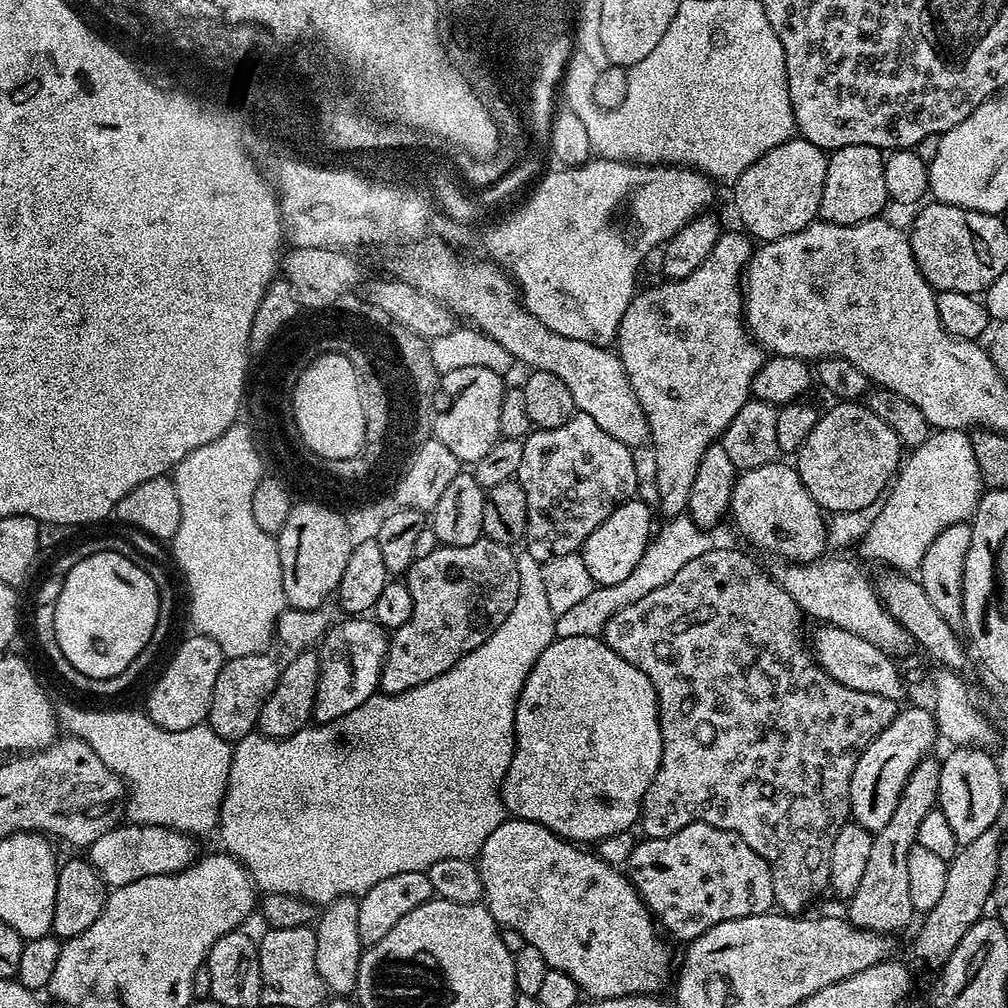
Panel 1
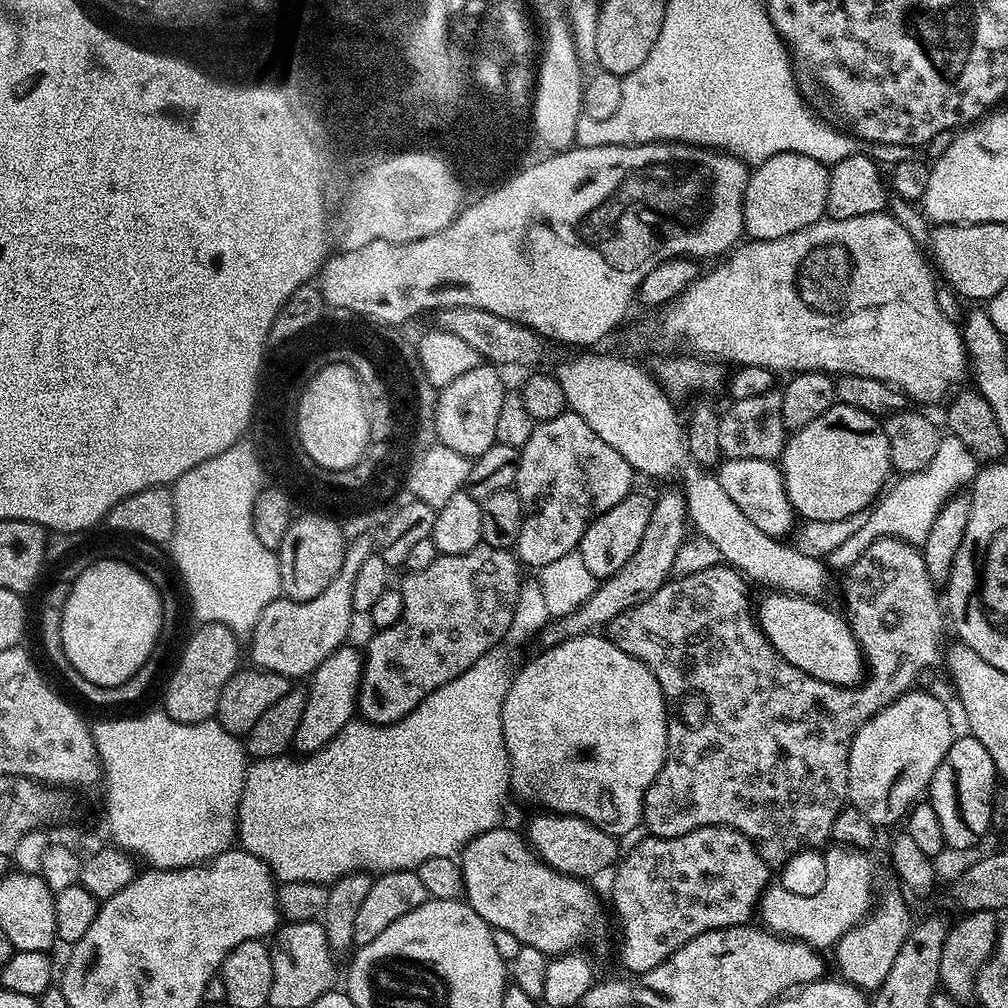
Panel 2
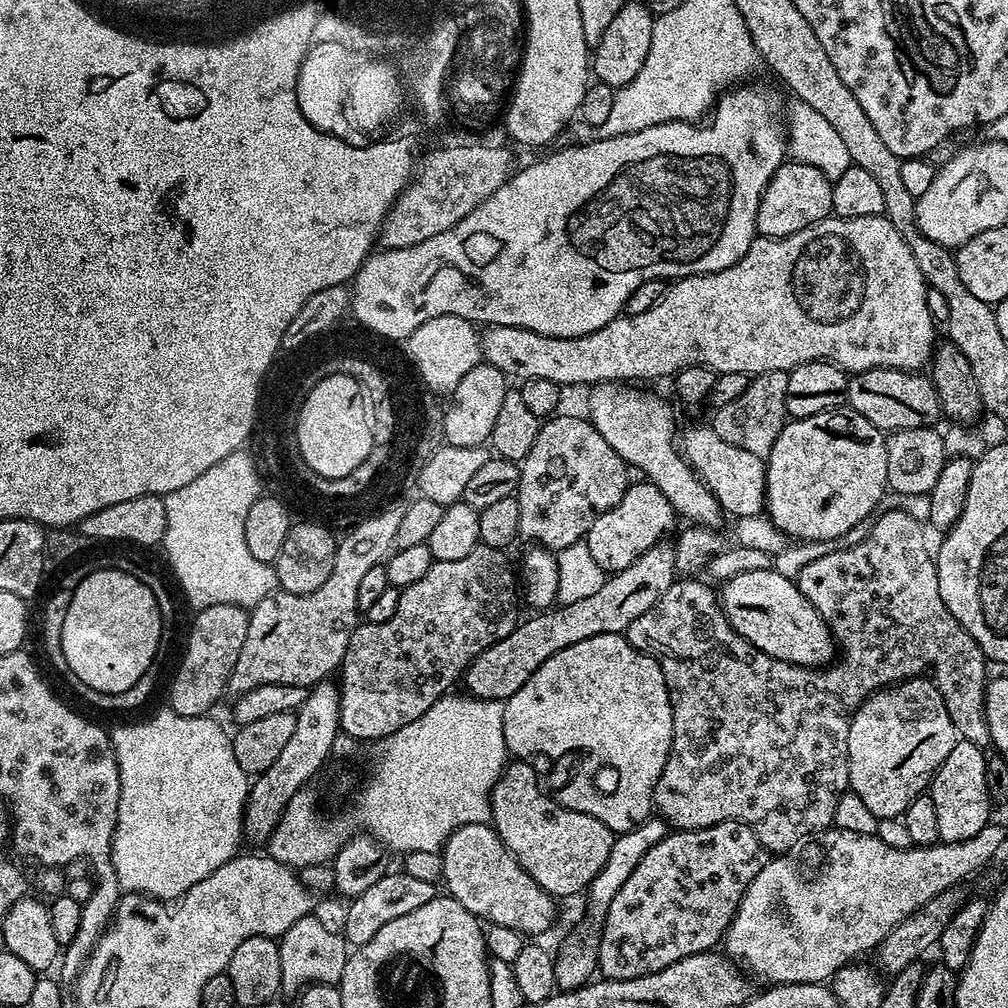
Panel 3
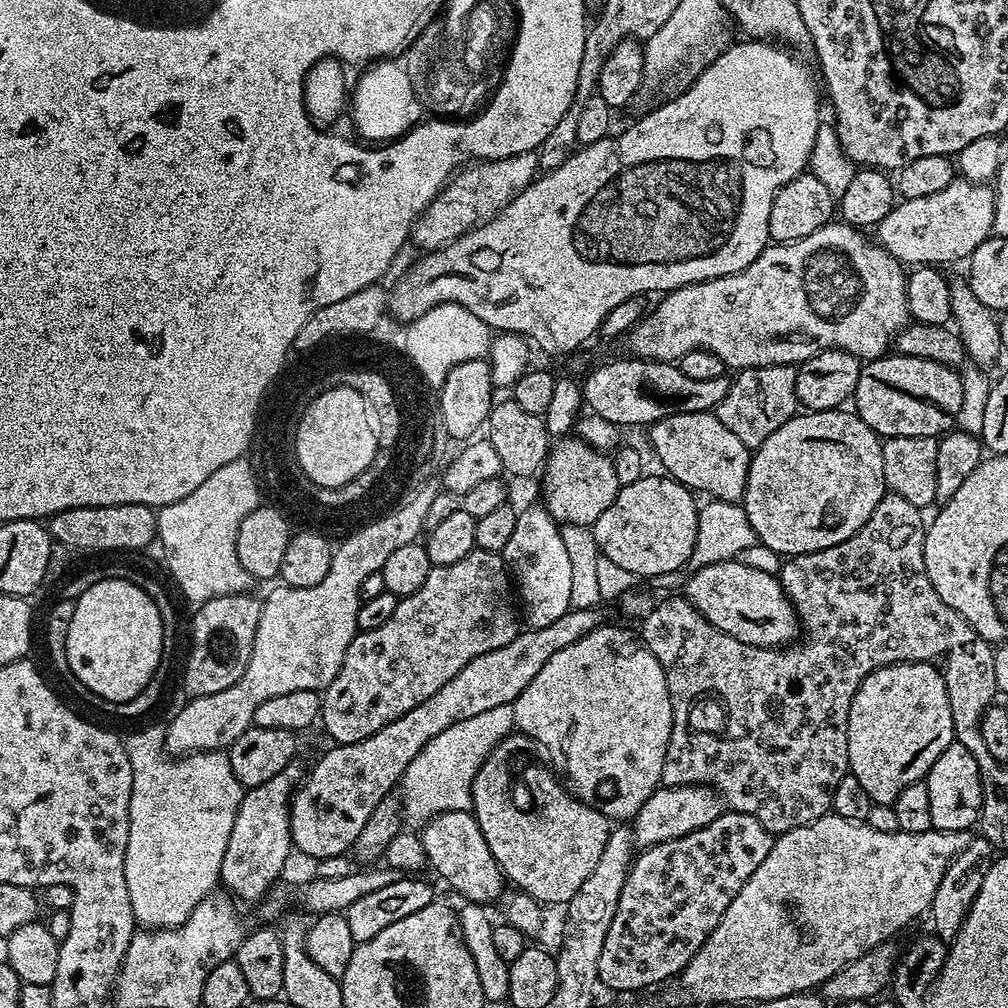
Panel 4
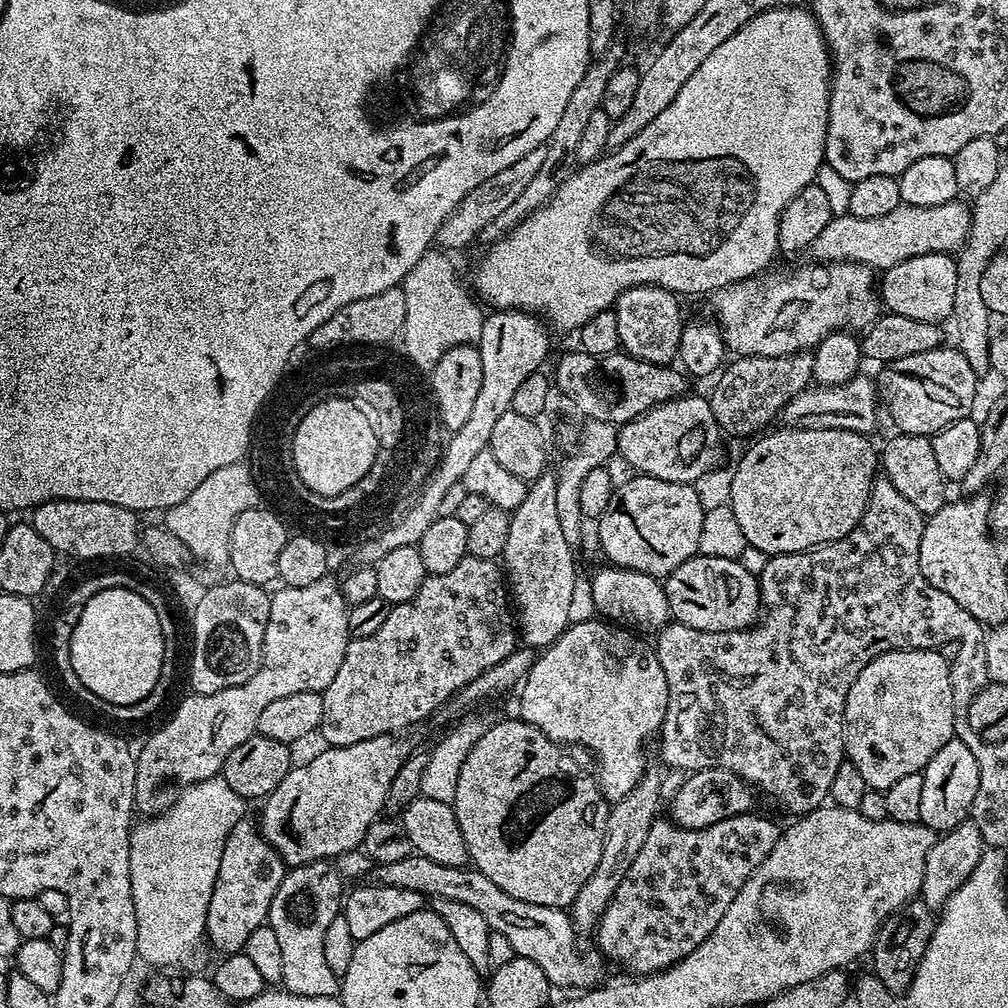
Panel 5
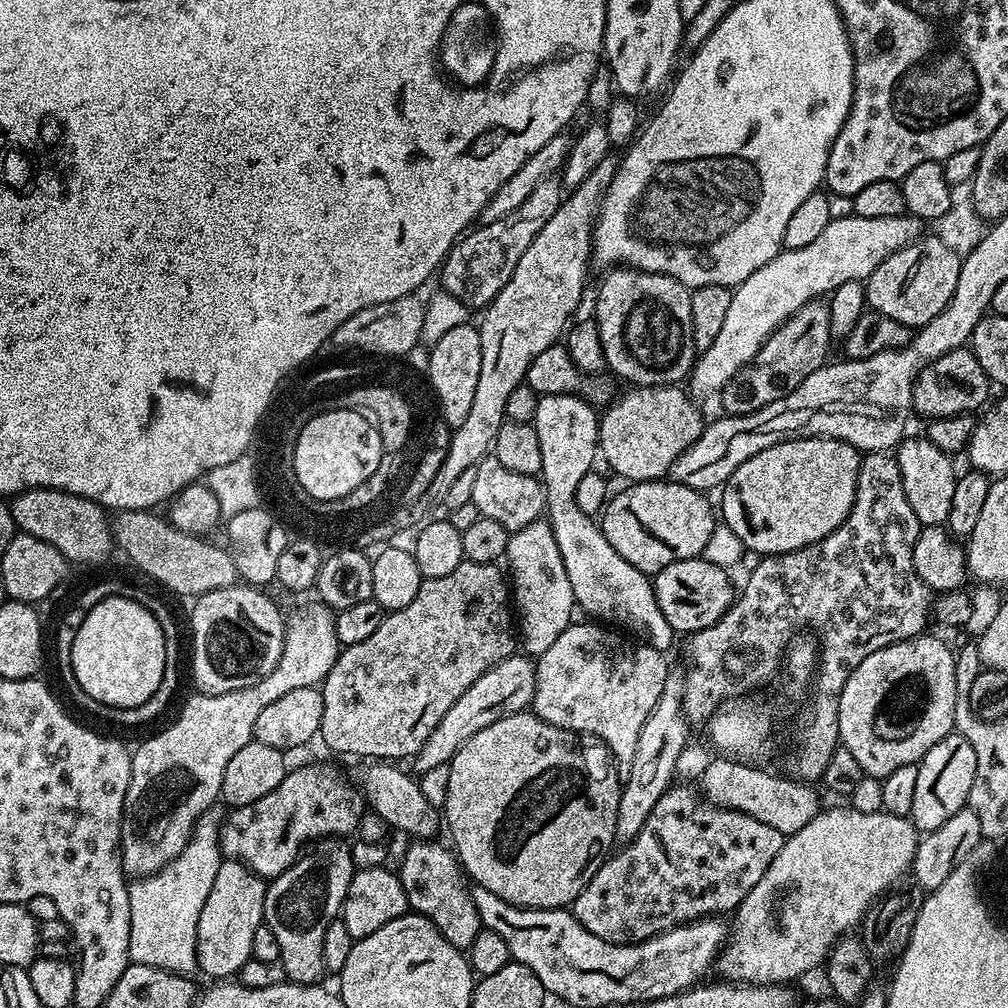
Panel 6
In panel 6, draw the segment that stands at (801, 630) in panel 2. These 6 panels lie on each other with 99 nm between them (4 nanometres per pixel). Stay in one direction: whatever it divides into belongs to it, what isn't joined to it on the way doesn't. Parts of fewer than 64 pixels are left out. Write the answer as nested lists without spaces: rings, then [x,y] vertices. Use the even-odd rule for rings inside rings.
[[[703,558],[670,562],[670,566],[655,573],[652,589],[656,592],[658,606],[666,622],[670,622],[673,633],[691,634],[706,630],[728,613],[734,599],[734,588],[732,592],[732,580],[728,574],[727,567],[715,565]]]

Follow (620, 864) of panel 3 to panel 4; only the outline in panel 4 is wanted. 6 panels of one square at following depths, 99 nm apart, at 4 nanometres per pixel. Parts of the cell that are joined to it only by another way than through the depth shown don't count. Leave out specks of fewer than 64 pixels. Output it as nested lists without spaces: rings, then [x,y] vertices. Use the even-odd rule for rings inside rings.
[[[683,784],[673,788],[663,786],[654,790],[646,802],[642,802],[642,810],[631,819],[632,842],[637,849],[653,848],[662,842],[670,842],[674,838],[682,838],[694,830],[702,830],[702,826],[710,826],[714,818],[722,811],[722,801],[707,784]]]

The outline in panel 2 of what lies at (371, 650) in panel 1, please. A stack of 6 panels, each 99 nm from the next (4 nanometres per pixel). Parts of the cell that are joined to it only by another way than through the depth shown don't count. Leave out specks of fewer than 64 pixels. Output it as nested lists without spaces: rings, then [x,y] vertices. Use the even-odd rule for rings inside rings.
[[[341,646],[313,670],[306,684],[306,710],[302,710],[302,722],[292,739],[292,748],[297,753],[319,752],[342,726],[357,715],[356,695],[360,693],[360,679],[364,669],[364,657],[361,649]]]

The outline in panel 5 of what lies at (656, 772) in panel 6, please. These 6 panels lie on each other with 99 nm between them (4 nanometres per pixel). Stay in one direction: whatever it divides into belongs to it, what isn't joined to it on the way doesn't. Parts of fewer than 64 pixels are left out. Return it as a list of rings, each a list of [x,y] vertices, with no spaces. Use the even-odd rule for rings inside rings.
[[[645,774],[638,786],[634,786],[630,794],[626,794],[626,798],[615,801],[609,807],[606,838],[602,842],[602,858],[598,858],[598,870],[590,874],[586,886],[578,890],[574,902],[570,905],[572,925],[577,933],[595,933],[600,917],[610,906],[622,878],[626,878],[630,866],[634,866],[634,858],[638,858],[638,850],[642,850],[646,834],[650,834],[650,826],[660,815],[660,780],[652,774]]]

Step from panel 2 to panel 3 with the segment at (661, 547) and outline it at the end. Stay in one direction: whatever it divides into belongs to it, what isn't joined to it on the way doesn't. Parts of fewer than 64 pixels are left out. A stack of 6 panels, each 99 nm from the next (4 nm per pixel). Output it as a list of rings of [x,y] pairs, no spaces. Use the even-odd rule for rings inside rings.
[[[661,542],[630,562],[626,570],[611,573],[594,594],[569,605],[537,611],[529,620],[521,619],[506,638],[482,650],[482,654],[475,656],[468,665],[462,677],[462,684],[468,687],[465,688],[467,695],[477,696],[480,700],[509,700],[514,690],[522,690],[522,686],[526,686],[526,678],[530,678],[546,658],[558,654],[558,650],[566,650],[566,646],[574,646],[574,642],[583,642],[598,634],[627,633],[630,622],[646,614],[646,610],[650,610],[650,606],[670,590],[677,578],[675,547]]]

